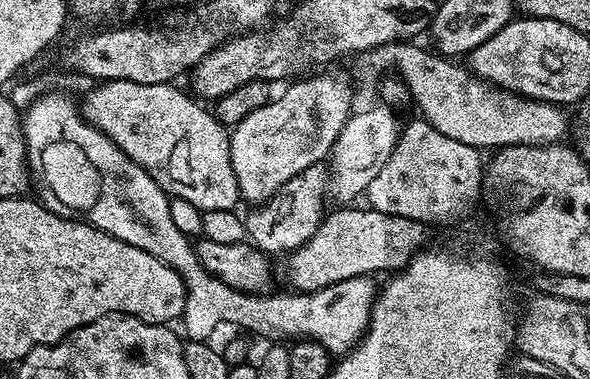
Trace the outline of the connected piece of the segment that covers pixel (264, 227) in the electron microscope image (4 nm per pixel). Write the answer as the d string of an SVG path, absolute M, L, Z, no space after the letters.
M316 164L293 175L278 189L277 193L271 195L266 201L261 202L250 214L245 214L246 236L249 244L255 249L262 250L267 255L285 255L293 253L320 227L322 218L327 212L328 187L330 183L330 170L325 164Z

